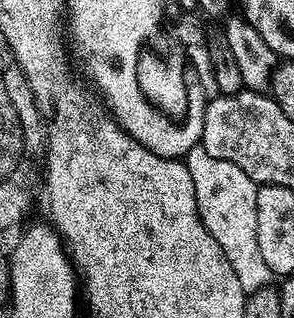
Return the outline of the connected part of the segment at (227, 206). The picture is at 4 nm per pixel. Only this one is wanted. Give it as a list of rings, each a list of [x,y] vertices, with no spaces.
[[[200,145],[192,147],[188,155],[184,156],[183,161],[191,173],[191,185],[195,187],[195,201],[197,202],[199,217],[203,221],[207,233],[211,233],[211,237],[215,237],[215,241],[219,243],[219,249],[223,249],[223,257],[227,257],[231,269],[235,269],[235,277],[239,277],[239,285],[243,285],[246,293],[252,293],[270,286],[274,282],[275,276],[271,269],[267,269],[267,261],[263,261],[263,253],[259,253],[259,233],[257,232],[257,222],[255,221],[255,197],[257,196],[258,184],[253,183],[251,177],[247,177],[247,173],[243,173],[243,169],[239,169],[239,165],[235,165],[231,161],[223,161],[219,157],[211,157],[211,153],[207,153]]]

